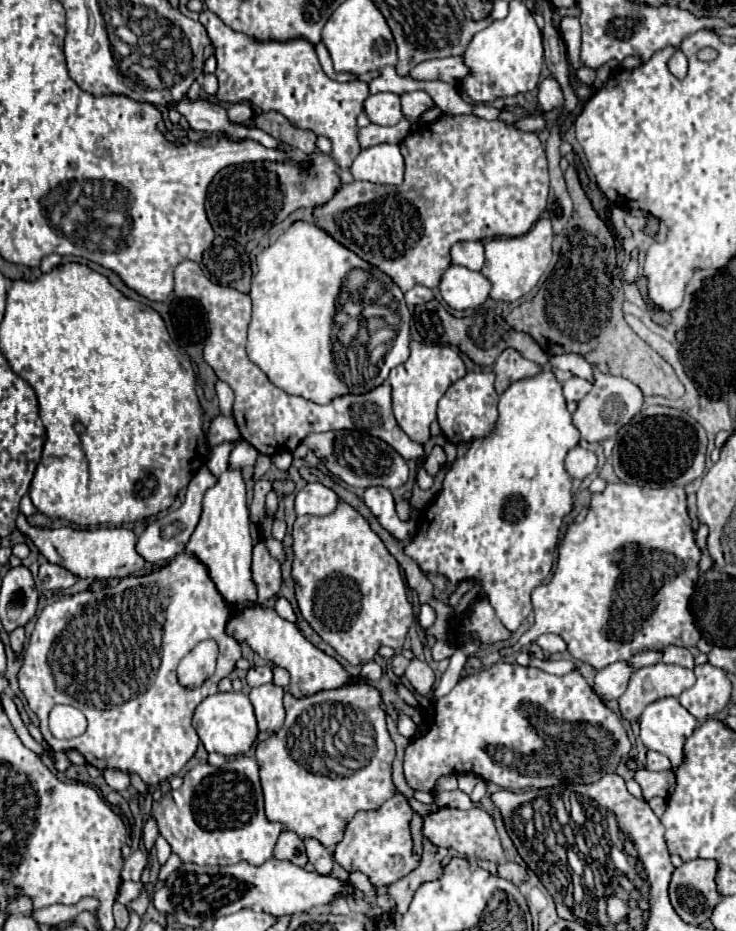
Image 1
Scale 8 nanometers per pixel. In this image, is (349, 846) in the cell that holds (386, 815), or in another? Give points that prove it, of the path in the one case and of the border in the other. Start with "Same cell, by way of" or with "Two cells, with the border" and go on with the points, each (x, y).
Same cell, by way of (375, 838)

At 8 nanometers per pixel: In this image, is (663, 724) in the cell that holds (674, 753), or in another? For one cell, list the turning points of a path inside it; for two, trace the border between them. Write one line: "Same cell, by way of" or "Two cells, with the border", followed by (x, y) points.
Same cell, by way of (668, 739)

